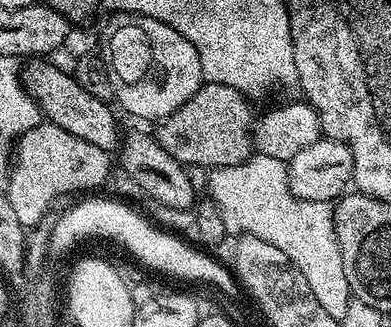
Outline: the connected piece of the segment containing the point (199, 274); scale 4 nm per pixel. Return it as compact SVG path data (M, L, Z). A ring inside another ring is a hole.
M101 195L92 196L95 197L93 199L91 199L92 197L82 198L77 206L73 207L71 211L67 211L67 213L63 214L58 221L56 221L49 241L49 249L52 256L56 257L56 255L61 254L63 250L67 251L75 248L77 243L81 241L103 239L124 247L135 260L157 273L163 273L169 277L181 279L183 281L205 281L207 284L217 287L225 295L238 293L239 285L232 270L226 266L224 268L217 260L203 253L205 252L204 250L200 248L197 248L197 250L191 247L181 240L184 238L157 226L149 219L147 221L141 214L137 213L127 204L97 196Z

